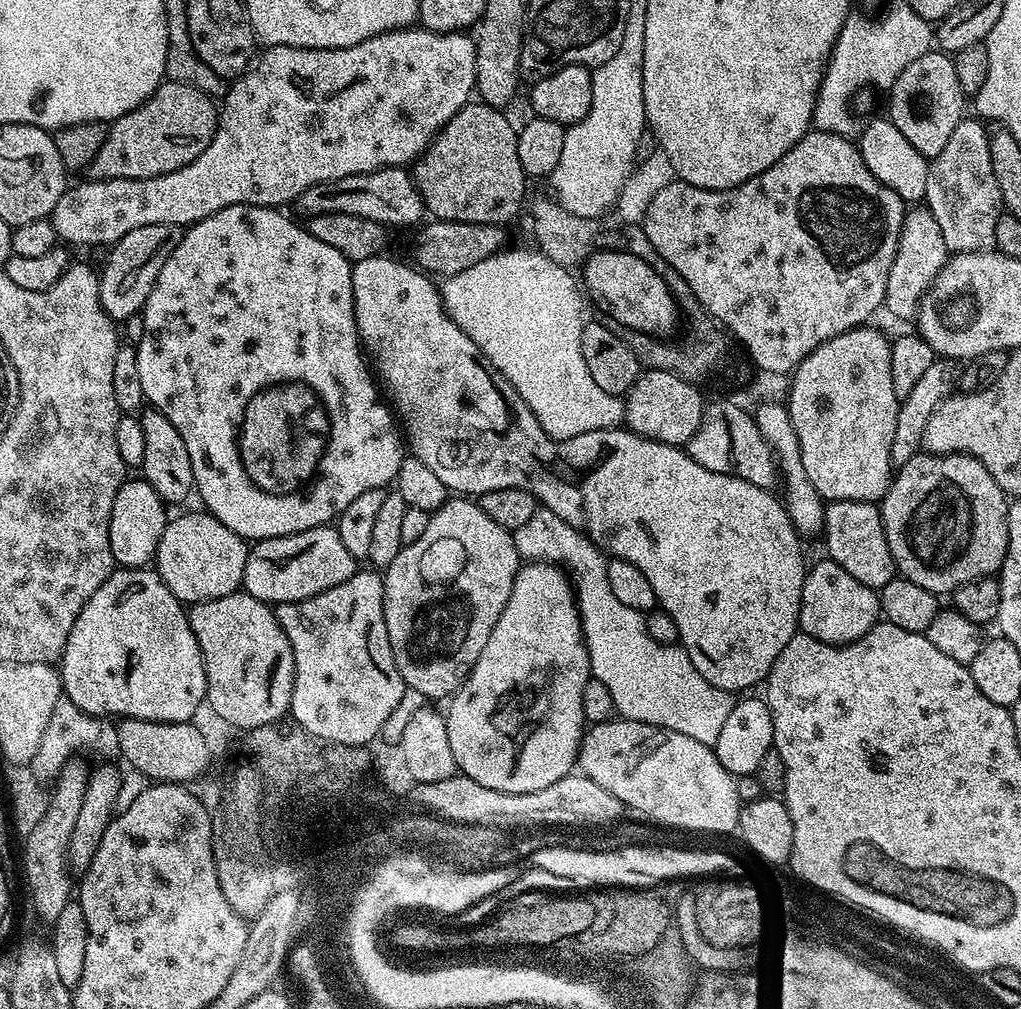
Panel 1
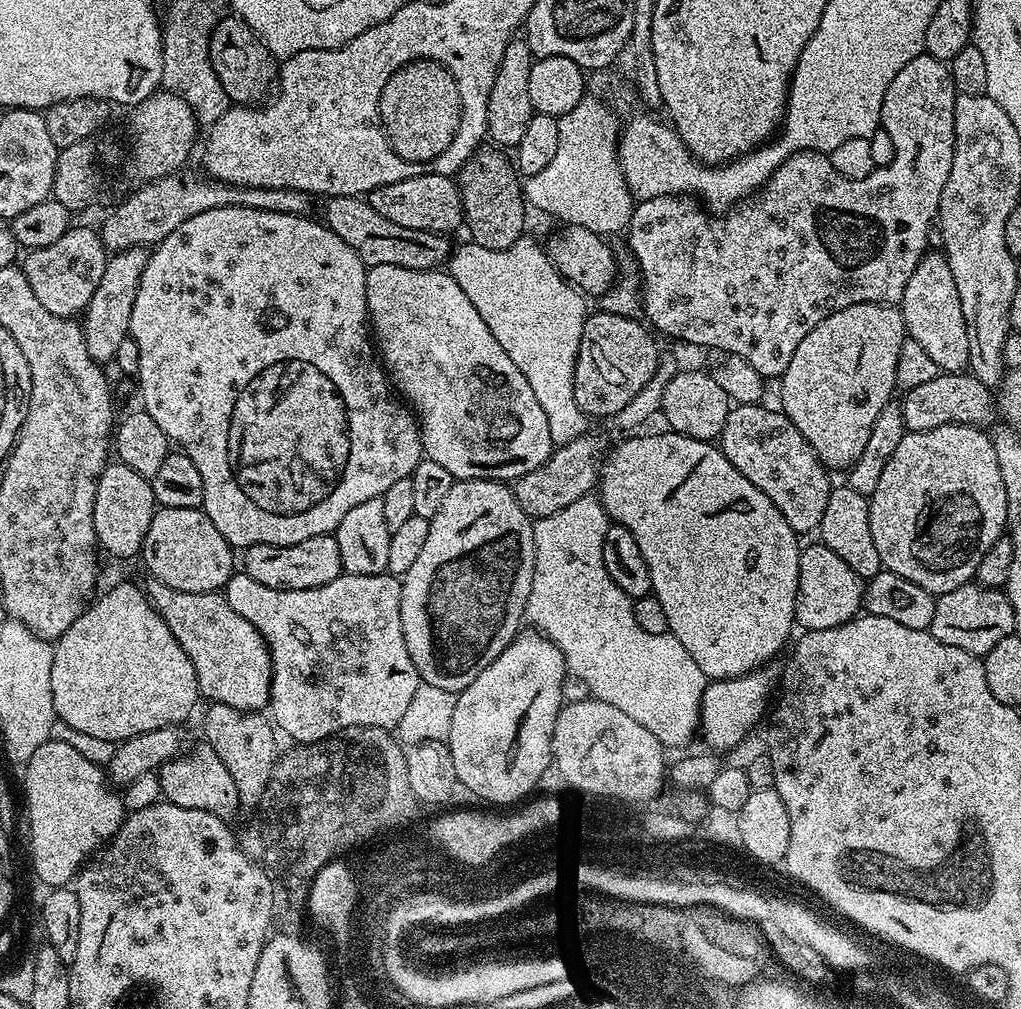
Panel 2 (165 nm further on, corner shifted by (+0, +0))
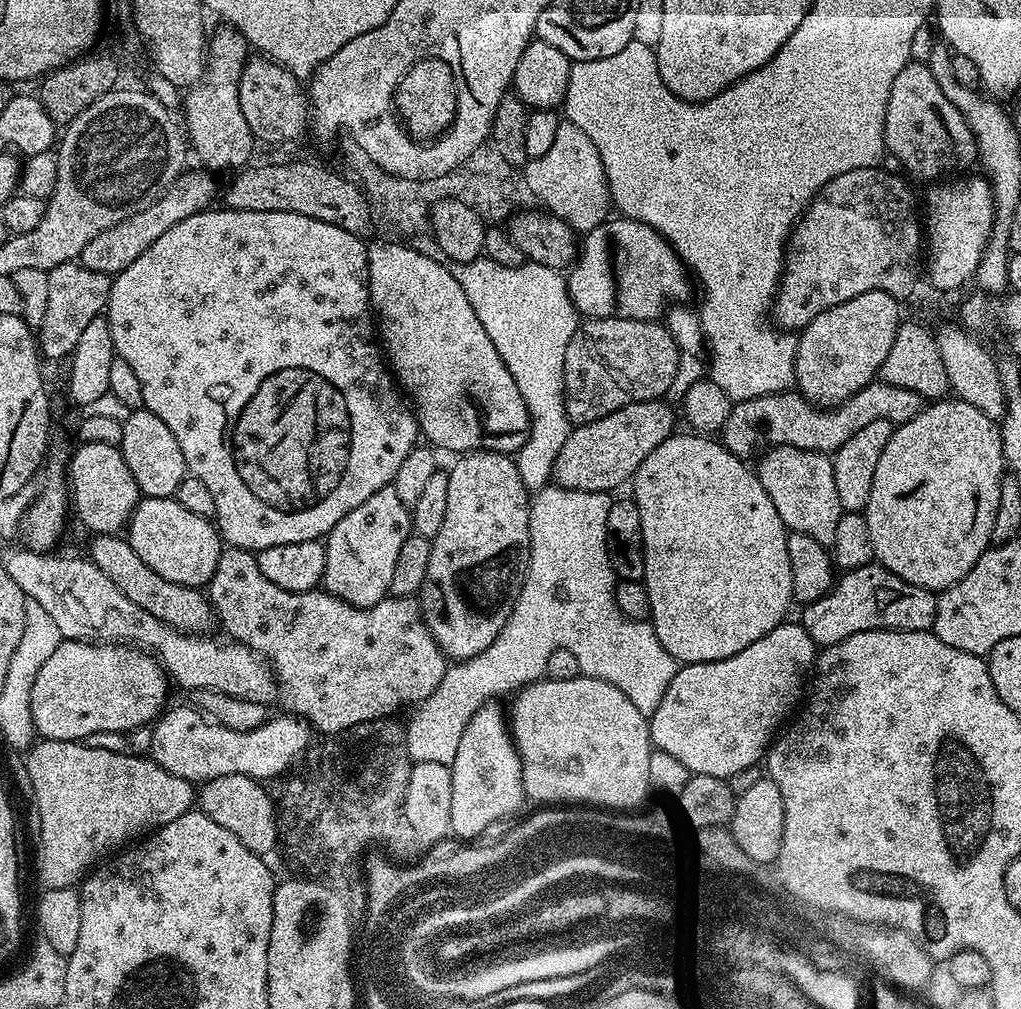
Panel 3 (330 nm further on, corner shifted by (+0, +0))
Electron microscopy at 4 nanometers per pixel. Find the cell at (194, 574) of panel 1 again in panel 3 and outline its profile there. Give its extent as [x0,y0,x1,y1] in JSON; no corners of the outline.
[126,496,222,589]

